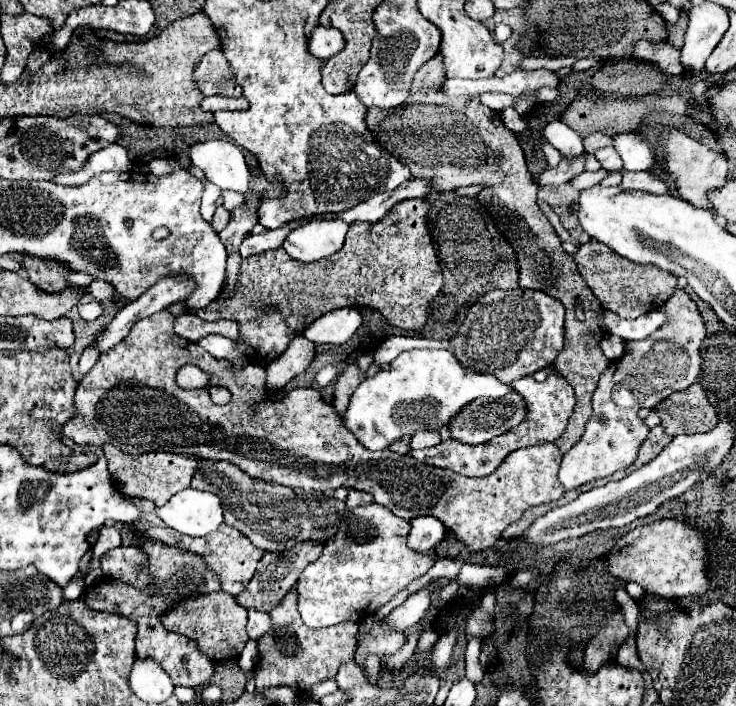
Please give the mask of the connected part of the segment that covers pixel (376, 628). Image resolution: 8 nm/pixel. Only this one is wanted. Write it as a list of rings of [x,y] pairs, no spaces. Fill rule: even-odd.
[[[376,621],[370,629],[368,635],[360,635],[360,643],[358,643],[358,651],[356,651],[356,661],[364,663],[364,657],[368,653],[376,653],[376,655],[392,655],[398,649],[402,649],[402,645],[406,643],[404,635],[396,635],[396,633],[386,633],[384,631],[384,621]]]

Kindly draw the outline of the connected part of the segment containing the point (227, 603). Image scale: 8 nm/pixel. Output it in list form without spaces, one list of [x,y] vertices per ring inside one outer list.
[[[224,591],[182,599],[180,603],[176,603],[172,609],[168,609],[162,615],[162,623],[168,631],[174,631],[186,639],[196,641],[198,649],[214,663],[224,661],[224,659],[232,661],[234,657],[240,655],[240,651],[244,649],[244,645],[248,641],[246,609],[236,603],[236,597],[232,597]]]

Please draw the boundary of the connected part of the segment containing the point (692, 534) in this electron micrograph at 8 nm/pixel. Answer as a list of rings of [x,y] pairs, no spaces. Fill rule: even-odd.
[[[656,521],[642,527],[636,527],[622,535],[616,545],[606,555],[608,573],[638,583],[644,593],[652,593],[664,599],[672,597],[698,597],[708,589],[708,577],[704,575],[706,567],[706,547],[704,535],[692,527],[692,523],[680,521]]]

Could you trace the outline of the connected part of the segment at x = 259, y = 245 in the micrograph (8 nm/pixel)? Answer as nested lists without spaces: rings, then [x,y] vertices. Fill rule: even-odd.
[[[302,219],[302,221],[292,221],[280,229],[266,229],[264,233],[260,235],[248,235],[240,247],[240,255],[242,257],[248,257],[248,255],[254,255],[254,253],[262,253],[262,251],[268,251],[268,249],[278,249],[282,247],[286,235],[292,231],[292,229],[298,229],[302,223],[306,223],[310,219]]]

